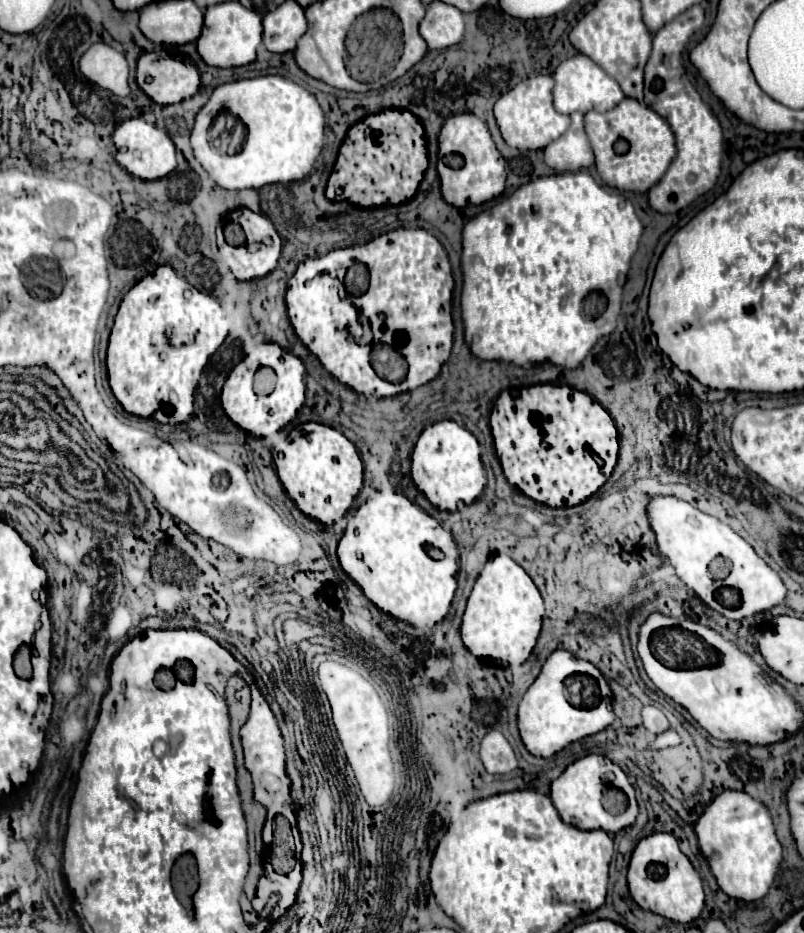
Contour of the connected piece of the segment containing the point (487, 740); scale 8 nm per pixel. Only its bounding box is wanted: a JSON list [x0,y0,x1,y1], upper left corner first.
[480,730,518,774]

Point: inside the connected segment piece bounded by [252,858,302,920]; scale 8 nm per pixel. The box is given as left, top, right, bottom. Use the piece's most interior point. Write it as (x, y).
(285, 886)

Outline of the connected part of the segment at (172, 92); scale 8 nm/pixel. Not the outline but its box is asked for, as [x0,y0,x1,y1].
[138,52,200,104]

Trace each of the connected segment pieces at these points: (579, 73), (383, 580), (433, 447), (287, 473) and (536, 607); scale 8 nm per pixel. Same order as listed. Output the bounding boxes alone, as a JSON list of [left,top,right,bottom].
[[554,54,624,114],[338,494,458,628],[412,420,486,512],[272,422,364,526],[462,554,542,662]]

